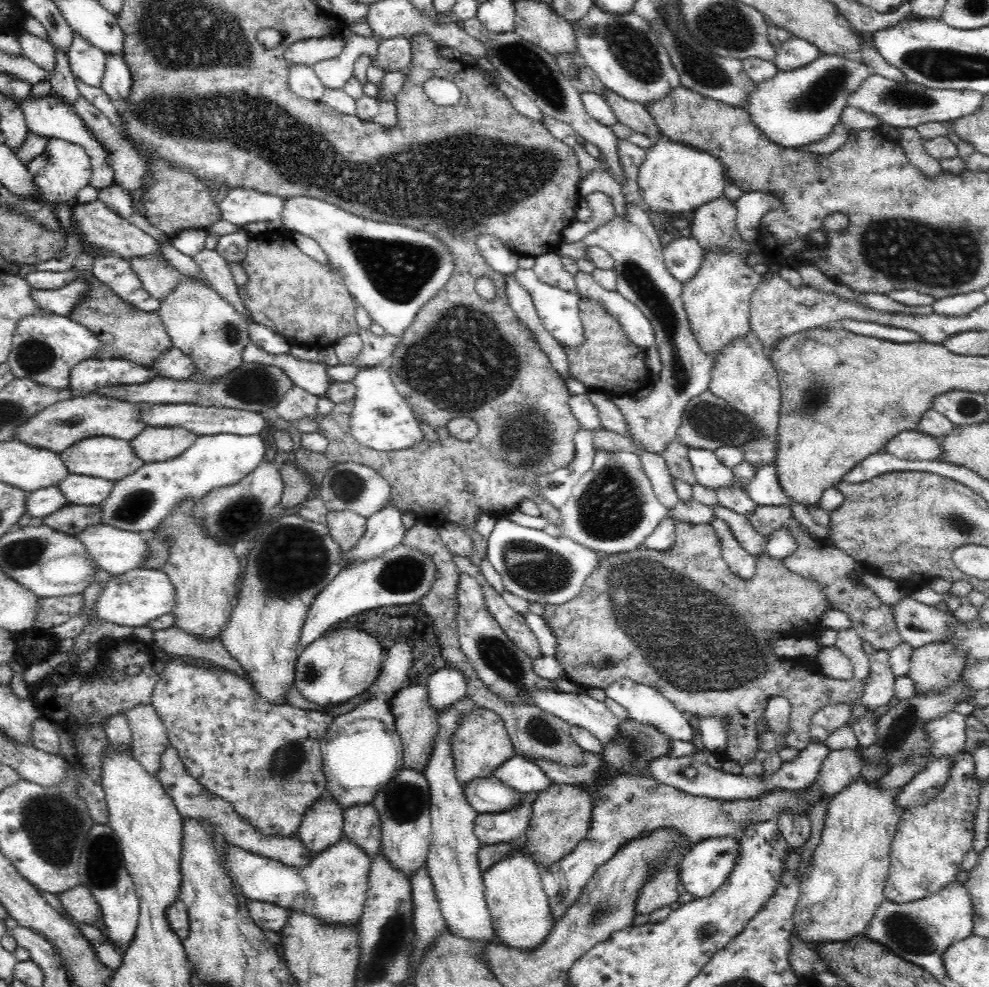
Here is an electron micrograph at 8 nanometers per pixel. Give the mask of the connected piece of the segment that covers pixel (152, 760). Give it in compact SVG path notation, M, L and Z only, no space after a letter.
M152 704L134 706L126 712L130 727L130 749L133 757L150 775L160 772L161 758L171 742Z

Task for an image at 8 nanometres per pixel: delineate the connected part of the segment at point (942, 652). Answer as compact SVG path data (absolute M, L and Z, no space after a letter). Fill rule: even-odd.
M948 639L916 648L910 663L907 674L914 681L915 691L926 694L926 690L946 690L959 680L969 659L962 649L956 649Z

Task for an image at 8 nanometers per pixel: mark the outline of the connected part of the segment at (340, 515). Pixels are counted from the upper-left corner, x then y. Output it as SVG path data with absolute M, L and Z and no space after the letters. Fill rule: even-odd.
M352 510L329 511L325 525L334 542L338 544L342 556L352 550L352 547L364 536L368 527L367 519Z

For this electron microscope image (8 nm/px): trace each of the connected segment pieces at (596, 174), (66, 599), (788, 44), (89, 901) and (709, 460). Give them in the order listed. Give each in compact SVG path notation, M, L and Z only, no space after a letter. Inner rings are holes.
M599 168L590 172L588 176L582 176L582 180L579 182L579 195L581 197L586 197L597 191L604 192L605 195L610 197L615 217L628 218L628 210L626 210L628 204L622 193L620 182L616 181L616 178L612 177L609 172Z
M83 594L41 598L37 602L35 628L46 630L76 616L82 608Z
M792 37L780 43L775 50L774 62L779 71L793 71L814 62L823 52L807 40Z
M78 885L60 893L59 899L64 911L78 922L94 925L98 918L101 917L99 904L92 892L85 886Z
M688 447L687 457L693 466L693 473L697 482L702 486L716 489L718 486L731 484L738 487L738 484L734 481L732 470L718 461L715 451Z

